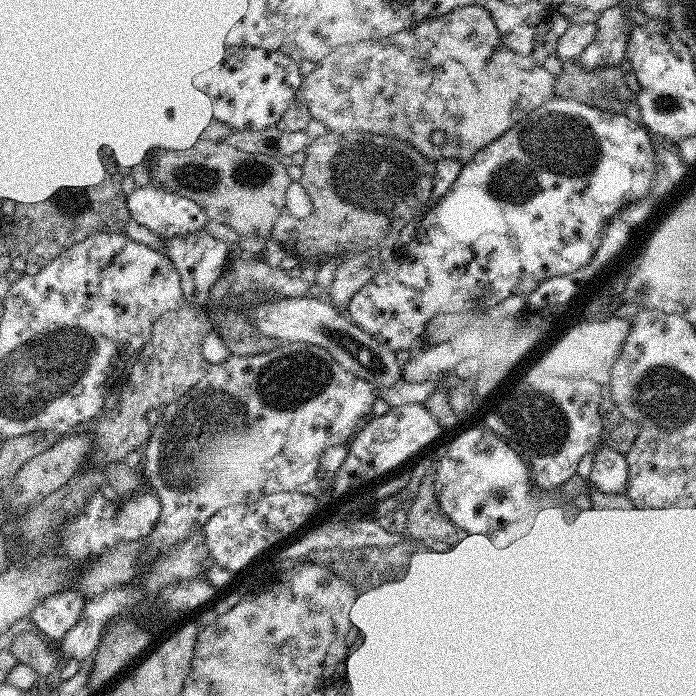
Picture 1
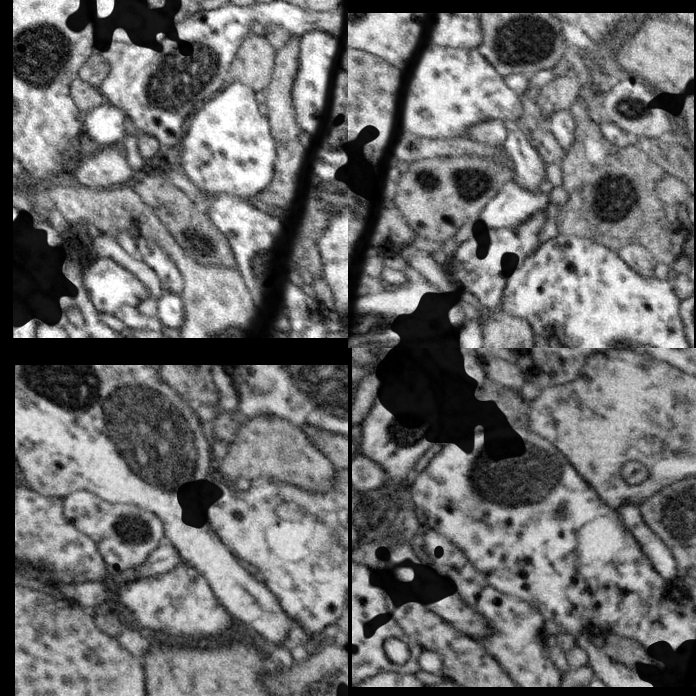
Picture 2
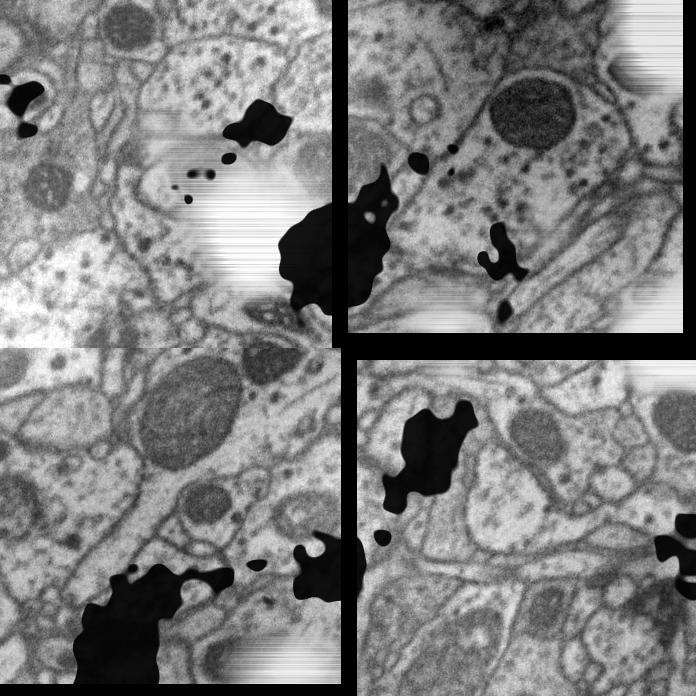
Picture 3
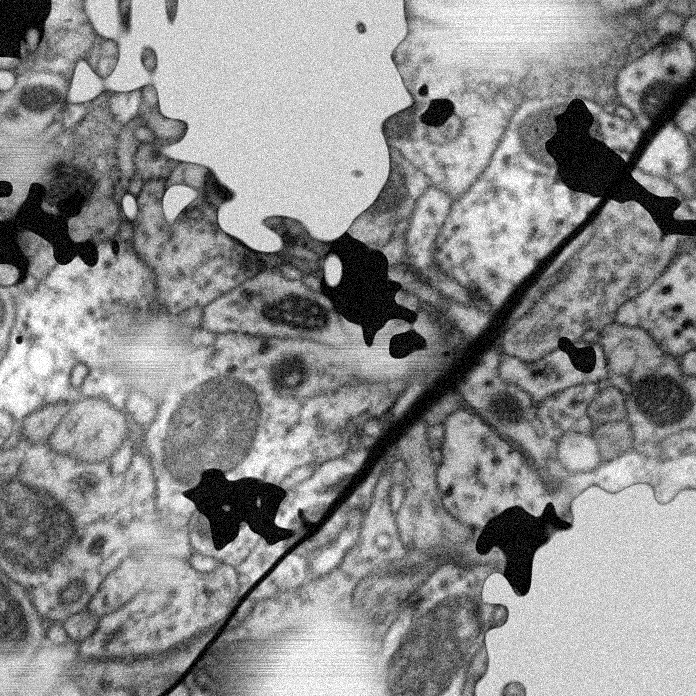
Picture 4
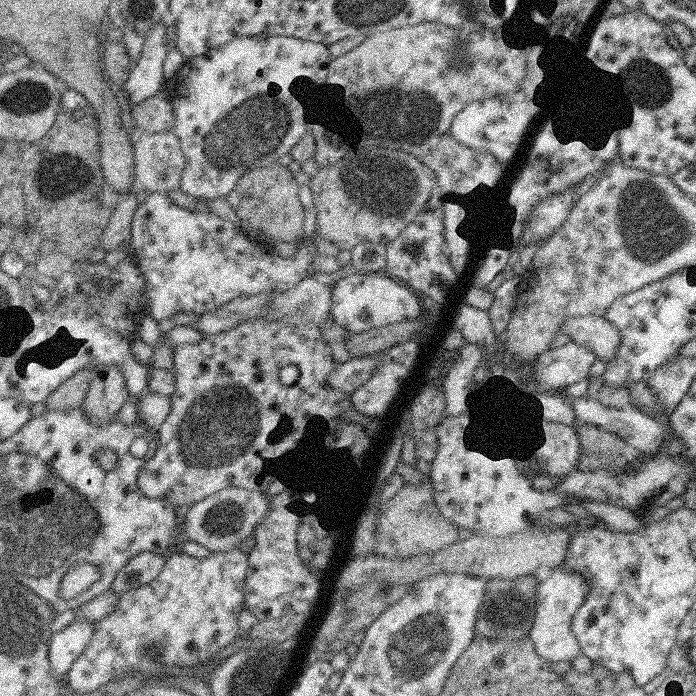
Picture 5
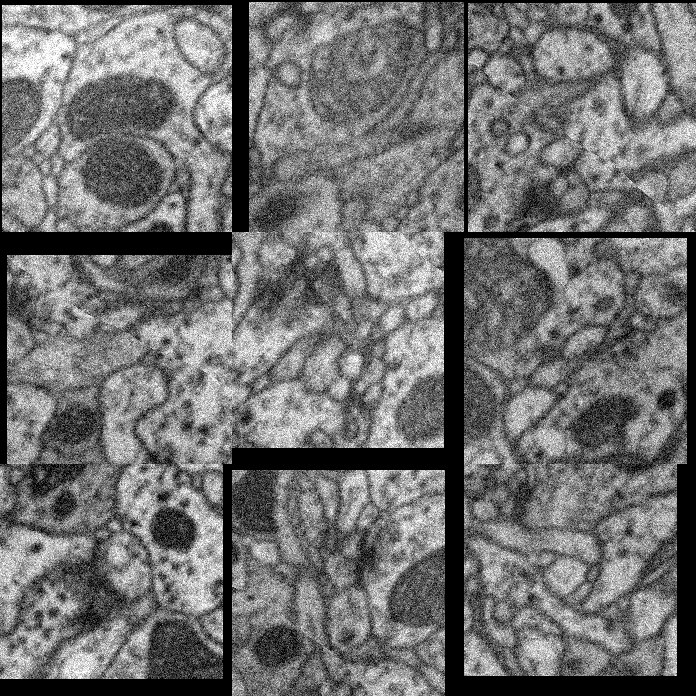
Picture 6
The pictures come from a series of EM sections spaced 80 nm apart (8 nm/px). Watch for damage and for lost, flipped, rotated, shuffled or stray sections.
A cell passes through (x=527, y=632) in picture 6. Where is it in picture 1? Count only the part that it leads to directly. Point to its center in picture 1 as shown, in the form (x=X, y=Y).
(x=609, y=474)

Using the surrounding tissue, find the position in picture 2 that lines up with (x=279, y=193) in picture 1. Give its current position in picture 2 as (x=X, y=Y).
(x=400, y=195)

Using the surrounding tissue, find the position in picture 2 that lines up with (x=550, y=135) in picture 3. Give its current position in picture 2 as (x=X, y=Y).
(x=496, y=494)

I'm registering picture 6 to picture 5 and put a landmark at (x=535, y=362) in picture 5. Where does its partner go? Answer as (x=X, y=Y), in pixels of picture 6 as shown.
(x=530, y=577)

